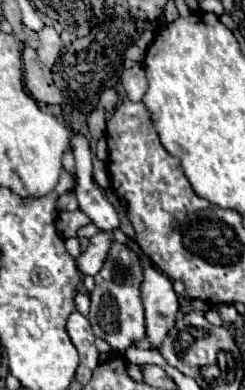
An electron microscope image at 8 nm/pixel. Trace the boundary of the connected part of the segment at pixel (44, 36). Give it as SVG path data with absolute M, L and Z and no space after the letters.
M45 26L45 28L39 32L39 48L37 48L37 54L39 54L39 58L41 58L49 68L52 68L60 58L61 45L62 40L59 38L59 34L57 34L51 26Z

